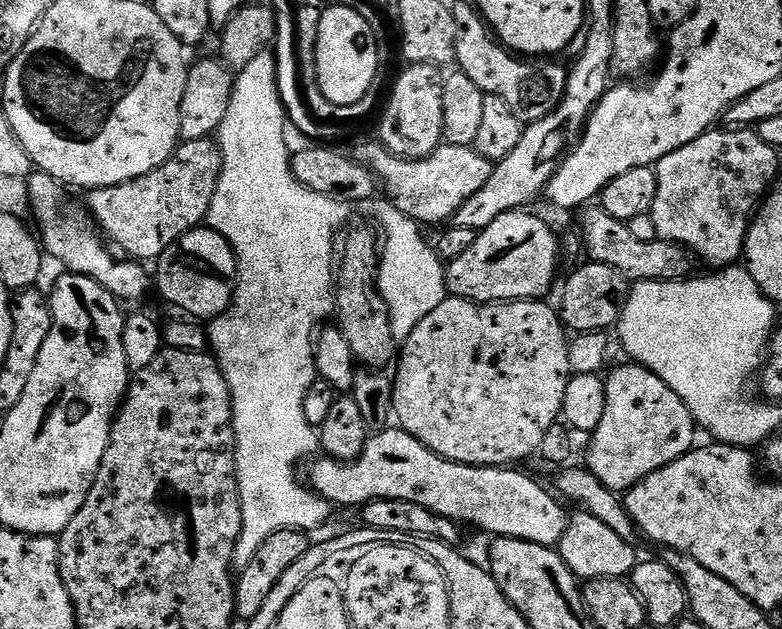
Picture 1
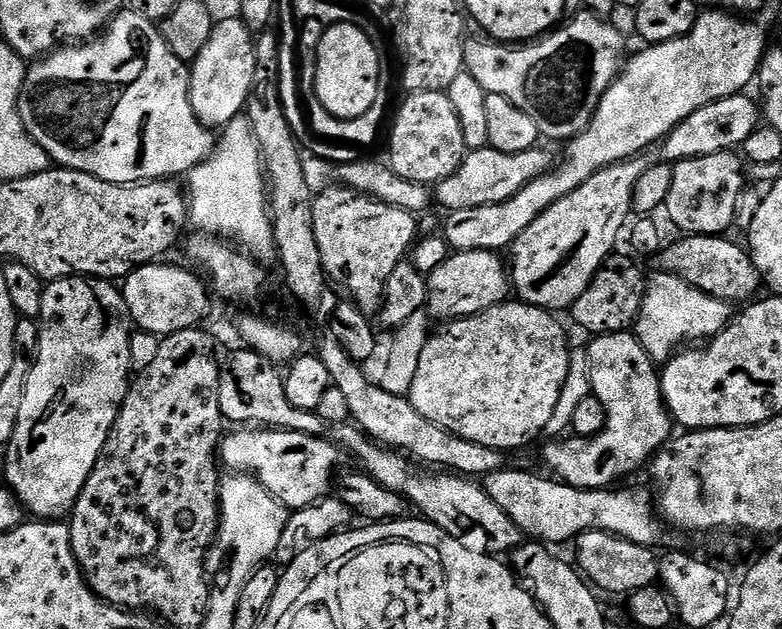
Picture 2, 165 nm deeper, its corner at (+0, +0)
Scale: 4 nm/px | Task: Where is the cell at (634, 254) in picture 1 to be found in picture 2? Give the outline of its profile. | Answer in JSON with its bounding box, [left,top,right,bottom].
[658,234,762,302]

